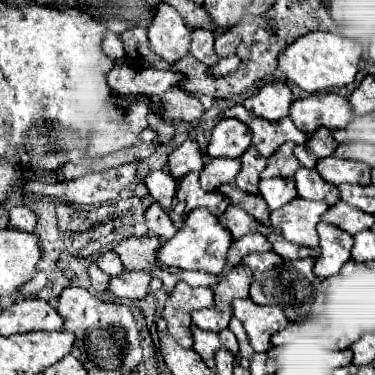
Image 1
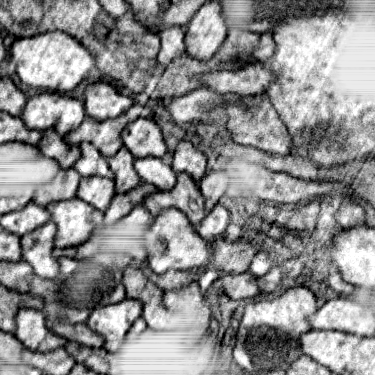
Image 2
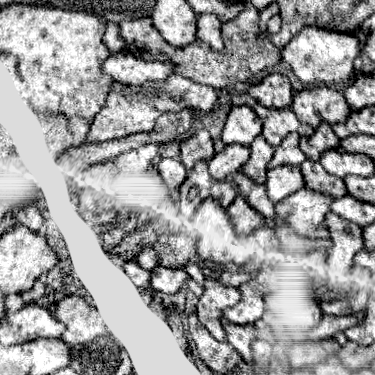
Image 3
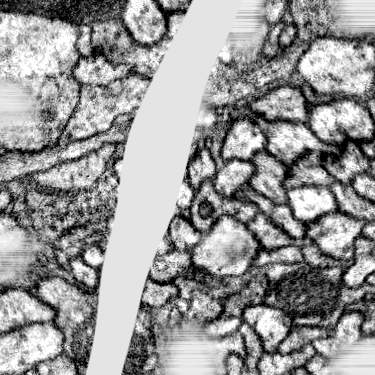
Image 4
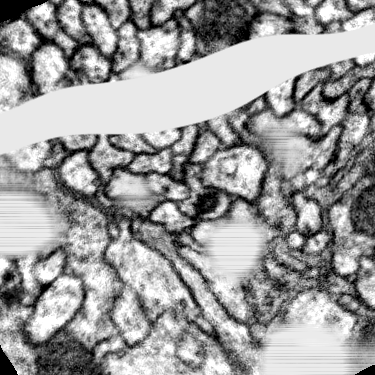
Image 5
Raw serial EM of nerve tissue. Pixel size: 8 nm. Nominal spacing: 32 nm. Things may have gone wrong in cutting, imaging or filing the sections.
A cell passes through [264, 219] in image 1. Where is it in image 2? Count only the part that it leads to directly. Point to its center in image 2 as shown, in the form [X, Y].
[120, 206]

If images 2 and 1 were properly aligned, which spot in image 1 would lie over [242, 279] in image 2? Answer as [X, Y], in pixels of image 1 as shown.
[132, 279]

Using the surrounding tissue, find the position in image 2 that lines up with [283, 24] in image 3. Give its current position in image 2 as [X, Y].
[90, 31]

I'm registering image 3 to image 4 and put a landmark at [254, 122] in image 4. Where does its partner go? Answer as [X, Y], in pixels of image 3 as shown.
[254, 108]

